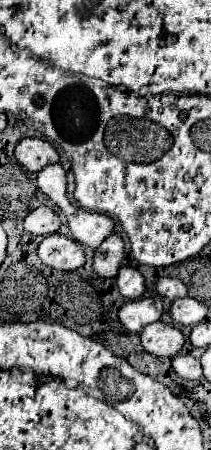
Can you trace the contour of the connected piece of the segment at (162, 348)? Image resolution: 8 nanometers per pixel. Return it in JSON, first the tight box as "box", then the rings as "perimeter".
{"box":[141,322,185,358],"perimeter":[[[153,322],[141,332],[143,350],[159,358],[173,358],[181,350],[183,342],[185,338],[181,330],[165,322]]]}

